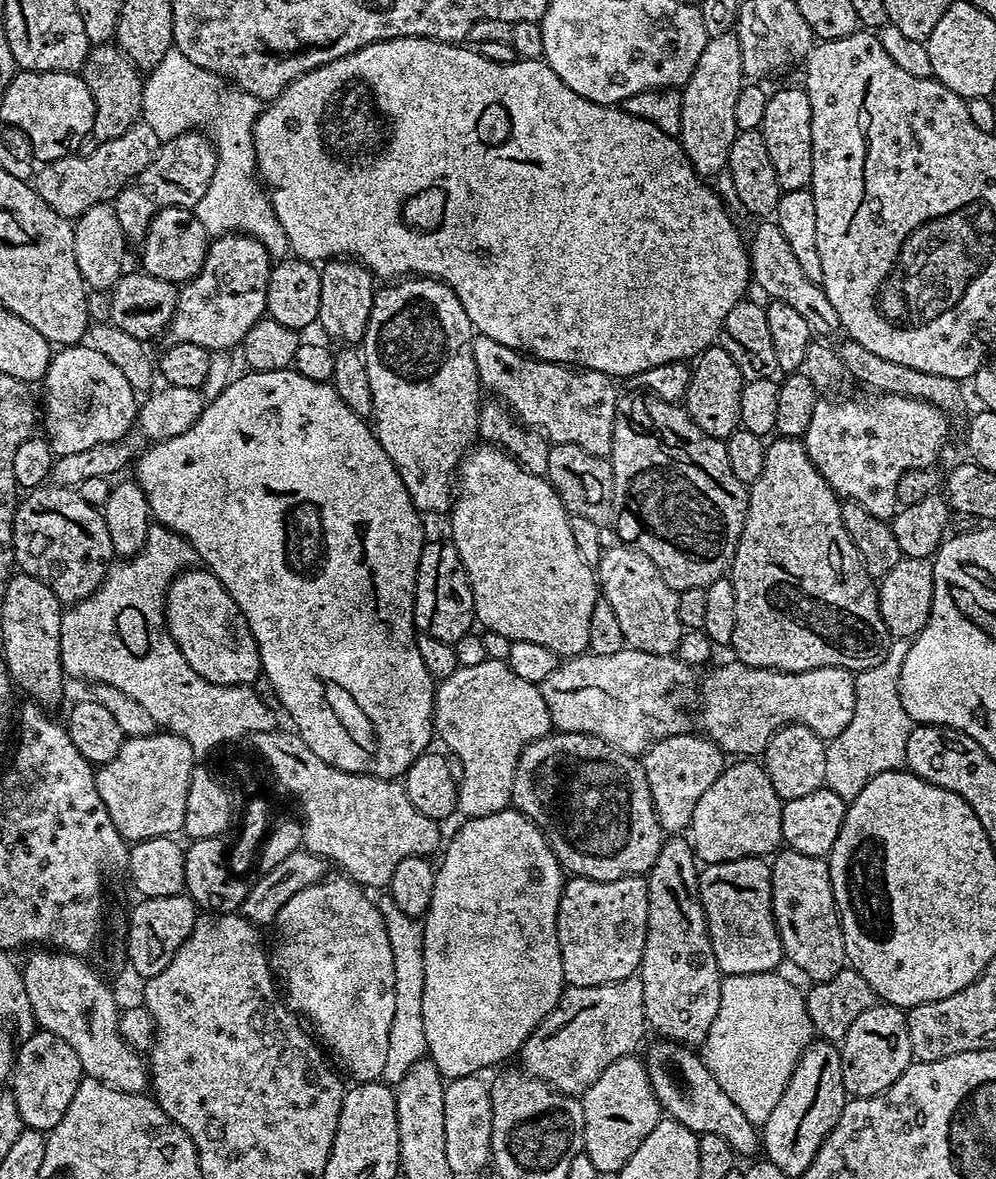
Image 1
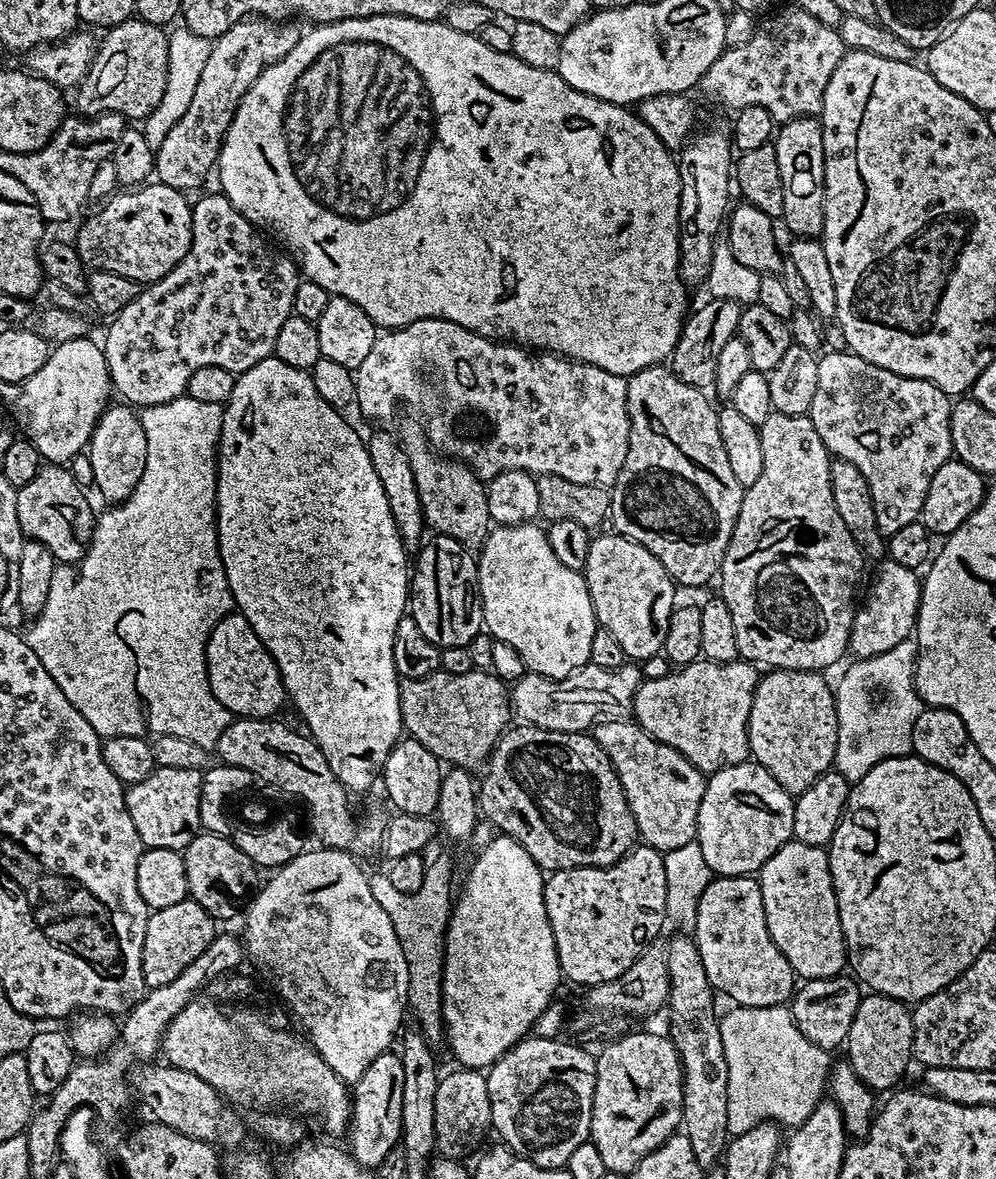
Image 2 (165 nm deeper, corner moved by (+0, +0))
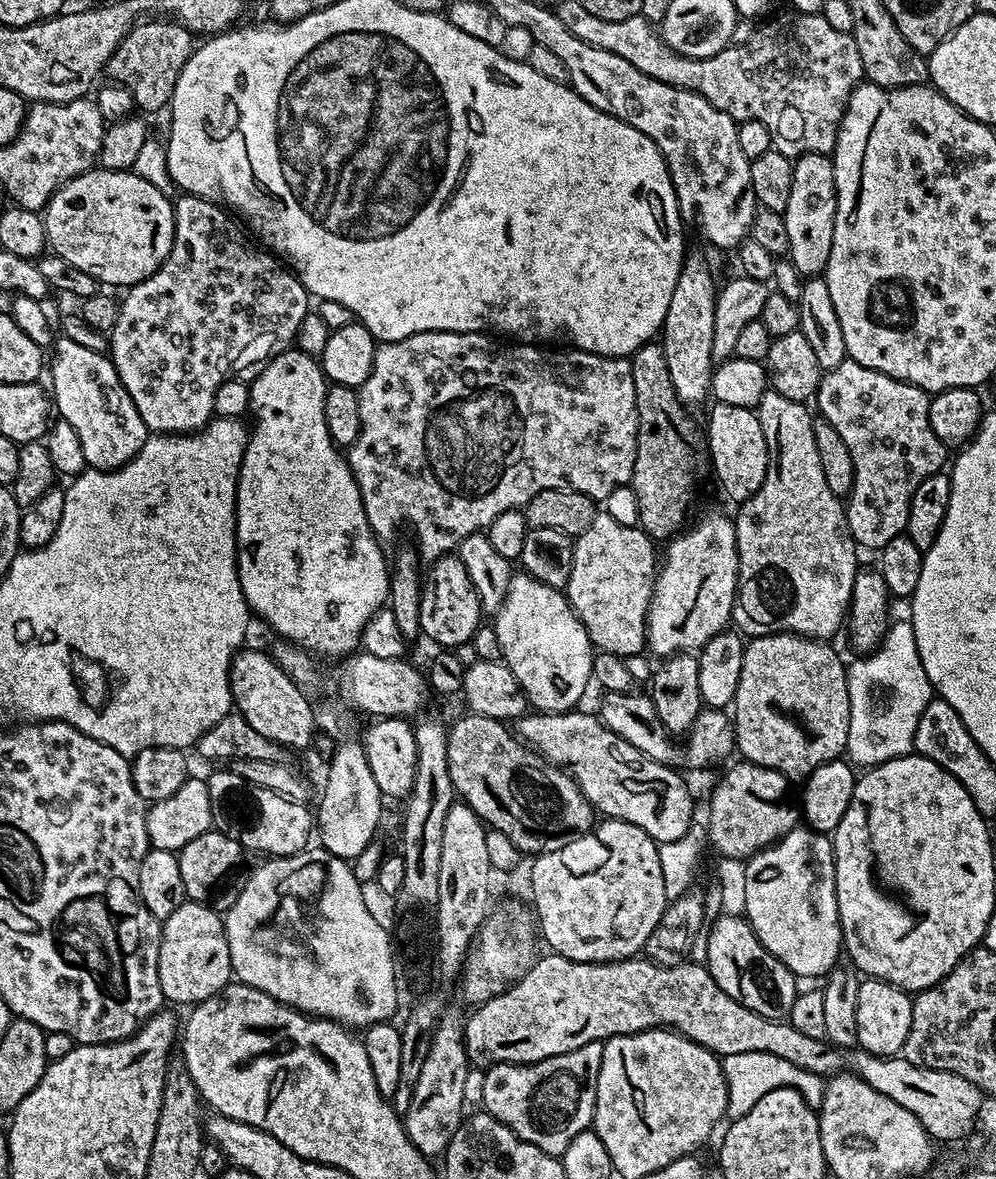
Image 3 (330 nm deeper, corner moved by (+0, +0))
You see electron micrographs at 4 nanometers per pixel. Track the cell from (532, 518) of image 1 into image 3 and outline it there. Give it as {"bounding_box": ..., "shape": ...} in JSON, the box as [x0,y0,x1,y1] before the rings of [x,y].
{"bounding_box":[494,574,594,712],"shape":[[[516,574],[513,575],[510,586],[508,587],[508,593],[504,599],[504,605],[499,608],[494,614],[494,627],[498,634],[498,642],[500,643],[500,654],[503,663],[507,664],[510,671],[514,674],[514,678],[518,678],[520,683],[520,689],[524,691],[524,695],[528,697],[528,703],[535,711],[538,712],[570,712],[577,707],[576,704],[584,696],[584,691],[588,688],[588,680],[593,679],[592,675],[592,658],[594,655],[594,649],[590,638],[586,634],[586,626],[582,626],[582,622],[576,617],[576,611],[568,605],[567,595],[561,589],[555,588],[554,586],[546,586],[542,582],[532,579],[527,574]]]}

